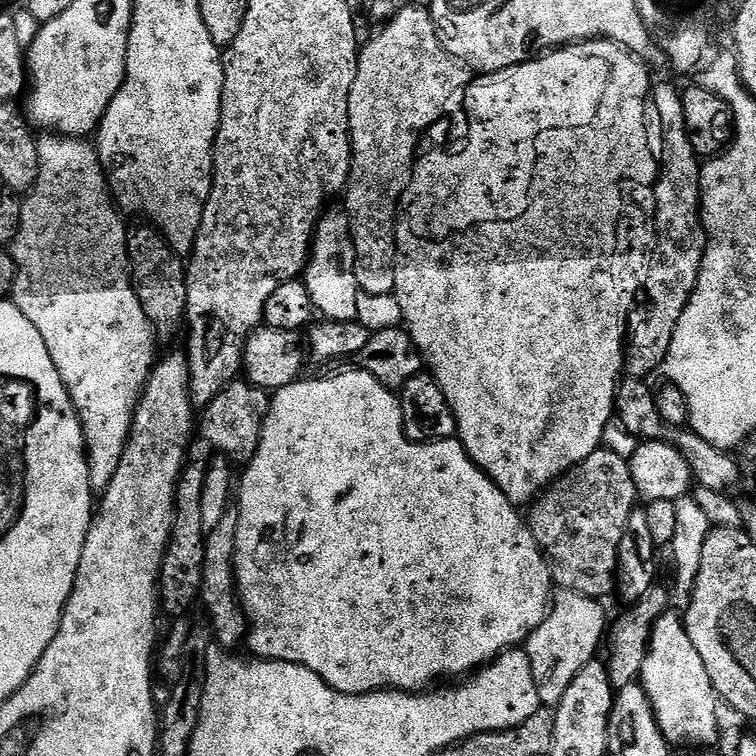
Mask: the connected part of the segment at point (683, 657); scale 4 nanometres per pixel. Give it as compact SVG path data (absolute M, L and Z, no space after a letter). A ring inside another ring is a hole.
M679 611L664 612L655 623L640 683L650 698L655 720L669 745L710 746L717 740L718 697L694 642L691 642L690 636L686 634Z

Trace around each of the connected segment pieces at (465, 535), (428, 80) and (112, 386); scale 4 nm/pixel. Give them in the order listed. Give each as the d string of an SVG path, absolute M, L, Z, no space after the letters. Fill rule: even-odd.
M353 370L353 372L340 372L337 376L328 376L325 380L301 378L295 380L290 386L279 388L277 392L271 393L266 422L262 426L262 438L258 442L258 450L243 472L244 477L240 480L240 500L238 499L240 513L238 514L234 566L236 568L238 599L248 625L246 648L253 652L253 657L262 660L281 660L298 666L306 666L306 670L314 670L314 674L318 674L318 678L322 678L322 682L326 682L331 688L342 694L366 694L381 690L419 692L431 689L437 682L447 681L444 680L447 676L456 676L452 678L467 677L483 668L484 665L491 664L497 656L507 652L508 649L521 647L528 641L530 634L534 634L534 630L538 630L538 626L542 626L542 622L548 616L550 601L554 595L552 571L548 568L548 559L544 556L544 551L538 546L525 517L516 513L519 512L517 505L510 503L506 494L502 494L502 490L498 490L496 483L470 459L464 447L460 445L459 439L436 440L433 444L417 444L416 441L408 439L408 435L404 432L402 410L397 393L391 388L382 386L382 382L378 382L378 378L374 378L370 374Z
M409 6L393 20L381 23L358 52L356 77L348 99L348 131L352 133L352 169L348 186L342 193L342 207L348 213L356 255L357 284L366 294L393 294L394 266L392 264L392 204L409 178L414 134L424 132L438 117L454 90L469 83L470 72L460 60L455 60L442 46L432 13L427 8Z
M44 134L38 140L38 182L22 200L22 222L15 240L10 245L12 260L16 264L16 285L12 288L11 301L30 318L31 324L42 334L42 342L46 342L46 350L50 350L50 359L54 361L54 370L58 370L58 378L66 386L72 399L74 410L80 419L84 435L84 451L88 453L88 469L93 489L102 490L110 486L110 478L114 478L114 470L124 457L124 444L128 440L128 431L132 429L132 415L136 413L136 404L148 384L148 376L158 359L156 343L158 337L152 327L150 318L146 318L146 310L142 310L142 302L138 302L138 294L134 294L132 275L128 273L128 228L124 224L125 217L112 198L112 189L108 187L108 174L100 164L100 156L95 147L87 139L59 134Z

